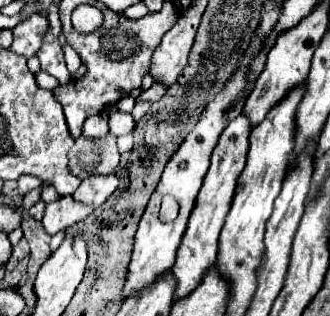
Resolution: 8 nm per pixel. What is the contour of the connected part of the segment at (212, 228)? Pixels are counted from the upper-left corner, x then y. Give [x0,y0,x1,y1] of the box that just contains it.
[172,114,250,300]

